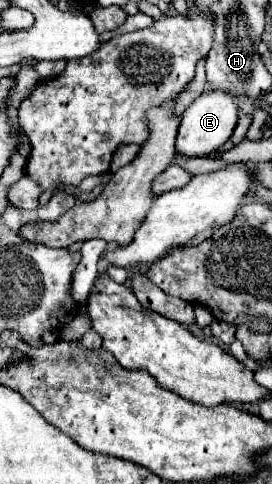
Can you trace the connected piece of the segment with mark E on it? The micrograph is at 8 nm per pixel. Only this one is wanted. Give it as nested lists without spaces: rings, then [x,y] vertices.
[[[209,90],[203,92],[181,116],[179,132],[177,132],[177,150],[183,152],[187,158],[191,156],[209,156],[217,152],[233,134],[239,118],[239,108],[235,98],[225,90]]]

